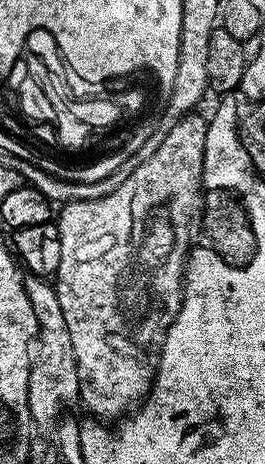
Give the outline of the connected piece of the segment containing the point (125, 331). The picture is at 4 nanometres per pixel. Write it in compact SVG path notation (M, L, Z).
M188 114L180 118L173 130L165 134L165 140L148 161L138 165L129 178L113 194L105 194L95 201L73 200L62 205L63 213L58 213L57 223L61 234L61 266L55 271L53 283L57 302L61 302L61 314L65 314L65 326L69 326L69 338L73 341L75 370L80 376L79 400L88 408L92 417L103 422L115 422L126 417L140 402L146 400L151 385L155 383L159 367L159 355L165 342L169 326L177 318L183 305L185 291L185 269L191 248L191 231L203 216L205 209L205 189L203 186L203 163L205 162L205 134L208 117Z

